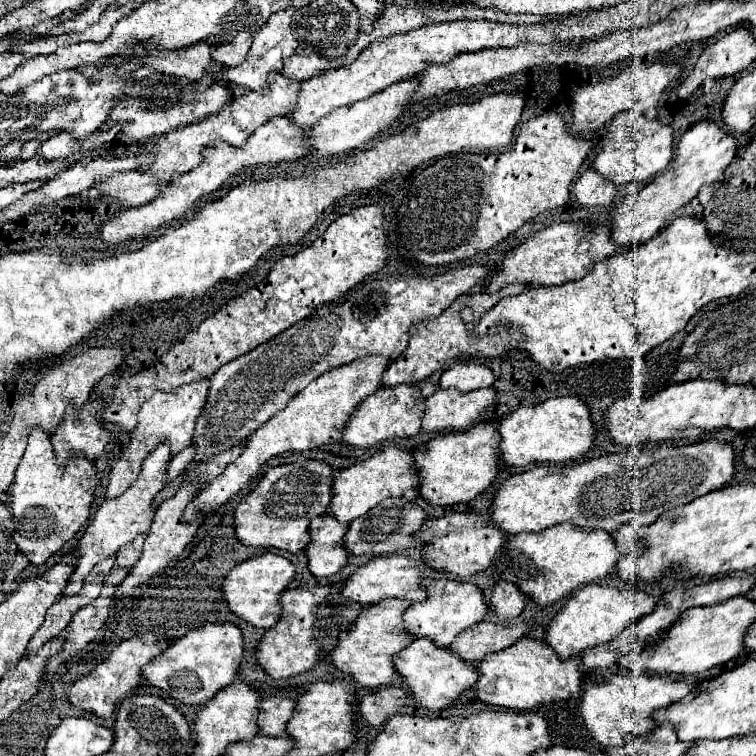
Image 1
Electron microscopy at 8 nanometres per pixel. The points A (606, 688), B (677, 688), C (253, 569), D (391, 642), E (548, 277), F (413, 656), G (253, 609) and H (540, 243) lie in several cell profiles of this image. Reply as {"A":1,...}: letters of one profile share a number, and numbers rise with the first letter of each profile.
{"A":1,"B":1,"C":2,"D":3,"E":4,"F":5,"G":2,"H":4}

